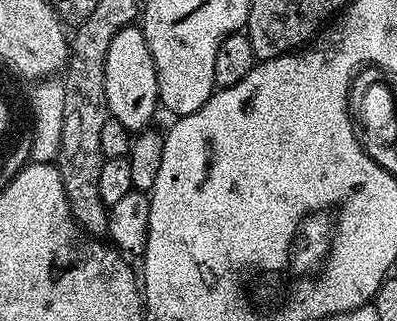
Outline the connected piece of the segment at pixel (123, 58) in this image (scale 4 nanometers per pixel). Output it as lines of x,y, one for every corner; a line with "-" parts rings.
130,26
119,30
107,46
105,59
105,97
112,119
123,122
131,134
144,132
150,127
153,115
159,112
159,86
155,62
147,46
147,38
140,27

